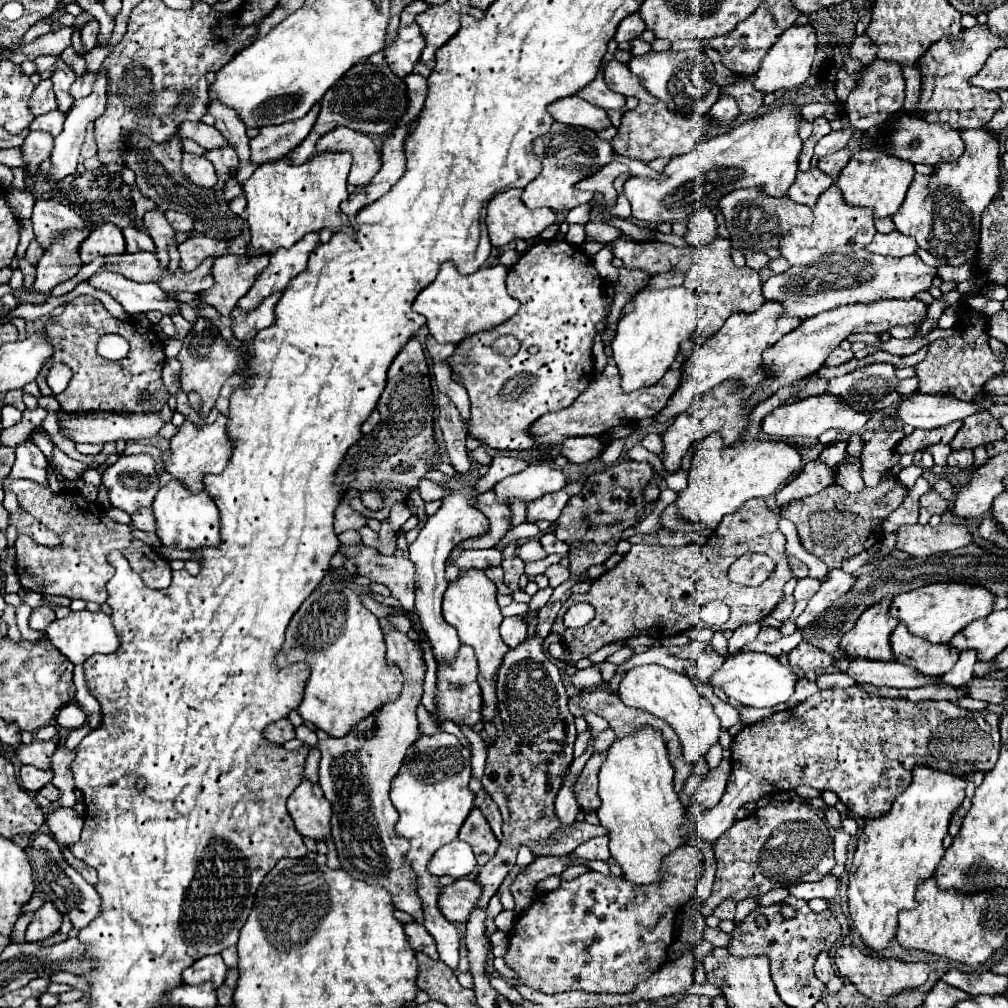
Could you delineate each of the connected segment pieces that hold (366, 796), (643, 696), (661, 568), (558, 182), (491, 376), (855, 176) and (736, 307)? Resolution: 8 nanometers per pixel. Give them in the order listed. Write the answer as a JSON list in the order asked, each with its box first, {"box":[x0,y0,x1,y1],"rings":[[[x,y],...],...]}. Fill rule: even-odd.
[{"box":[319,618,427,924],"rings":[[[381,618],[379,622],[385,632],[387,660],[389,664],[399,666],[405,678],[403,692],[399,700],[389,702],[389,706],[383,706],[383,710],[375,714],[371,734],[349,734],[345,738],[319,740],[319,786],[333,806],[333,842],[343,870],[355,880],[383,886],[391,894],[391,902],[395,908],[407,912],[415,922],[423,924],[423,904],[417,894],[417,878],[411,864],[405,862],[409,842],[395,834],[393,826],[399,814],[389,798],[389,790],[401,768],[407,748],[419,736],[415,710],[423,696],[427,666],[423,662],[423,652],[417,648],[415,642],[391,628],[387,618]]]},{"box":[619,664,721,764],"rings":[[[645,664],[627,672],[619,686],[619,698],[629,708],[639,708],[661,720],[665,720],[679,736],[683,758],[689,764],[703,760],[711,746],[717,744],[721,724],[713,712],[713,706],[697,692],[691,678],[673,670],[667,670],[659,664]]]},{"box":[553,498,793,666],"rings":[[[753,498],[751,502],[745,502],[735,514],[723,518],[711,538],[701,546],[687,544],[665,548],[633,544],[629,554],[623,556],[613,570],[597,578],[587,594],[573,594],[563,604],[563,610],[559,610],[553,632],[557,632],[565,644],[567,658],[563,658],[563,662],[575,666],[581,658],[597,652],[605,644],[623,642],[633,636],[651,636],[661,640],[687,632],[695,626],[703,626],[699,610],[711,600],[723,600],[731,608],[731,618],[717,630],[735,630],[743,624],[763,620],[783,598],[783,584],[793,578],[787,566],[785,536],[779,532],[777,522],[779,516],[767,506],[767,502]],[[749,552],[767,554],[777,564],[773,576],[763,586],[739,586],[727,578],[729,566],[739,556]],[[577,602],[589,602],[595,606],[595,618],[583,628],[565,628],[563,616]]]},{"box":[523,122,615,210],"rings":[[[553,122],[549,132],[545,136],[535,138],[535,156],[541,160],[541,174],[523,190],[523,204],[527,208],[551,208],[551,210],[571,210],[579,204],[587,204],[593,194],[591,192],[581,192],[575,190],[573,184],[583,180],[585,176],[595,174],[595,170],[603,168],[607,162],[615,158],[611,144],[607,140],[597,138],[593,130],[587,128],[577,128],[577,126],[567,126]]]},{"box":[447,238,609,450],"rings":[[[561,238],[539,240],[519,258],[515,266],[509,268],[507,292],[521,302],[521,308],[517,310],[517,314],[509,318],[505,324],[495,326],[489,332],[479,332],[463,340],[461,344],[457,344],[455,352],[447,358],[451,372],[459,374],[461,378],[459,384],[463,384],[465,390],[469,392],[471,438],[477,438],[495,450],[531,448],[533,438],[527,434],[529,426],[547,412],[569,408],[575,402],[575,398],[583,394],[583,390],[589,386],[595,372],[593,354],[591,354],[593,336],[597,332],[595,326],[599,322],[605,322],[609,312],[609,306],[603,302],[601,288],[603,288],[603,280],[595,270],[593,262],[585,256],[585,252],[579,246],[571,246]],[[503,334],[513,334],[521,342],[521,350],[513,358],[501,356],[495,350],[491,350],[491,344]],[[531,346],[537,346],[537,354],[527,352]]]},{"box":[835,150,915,218],"rings":[[[857,150],[849,164],[841,170],[835,186],[841,188],[845,202],[853,206],[869,206],[875,210],[875,218],[893,216],[905,200],[907,188],[913,182],[915,168],[909,162],[899,162],[899,158],[891,158],[889,154],[879,154],[877,150]]]},{"box":[613,236,765,344],"rings":[[[721,236],[715,238],[715,242],[707,248],[695,248],[695,246],[675,248],[671,244],[657,242],[657,240],[627,242],[623,238],[617,238],[613,242],[613,254],[617,258],[621,258],[623,266],[627,266],[627,268],[645,270],[651,276],[659,276],[665,272],[683,272],[685,274],[683,286],[687,290],[691,290],[699,300],[699,308],[697,308],[699,324],[693,334],[695,344],[701,344],[709,336],[713,336],[731,314],[739,314],[739,312],[751,314],[751,312],[759,310],[759,306],[765,302],[763,292],[761,292],[761,284],[763,284],[761,276],[747,266],[743,266],[743,268],[735,266],[729,256],[729,248],[731,248],[731,242]]]}]

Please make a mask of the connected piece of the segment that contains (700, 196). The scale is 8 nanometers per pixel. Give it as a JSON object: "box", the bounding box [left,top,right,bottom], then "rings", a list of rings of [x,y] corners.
{"box":[623,102,803,224],"rings":[[[787,102],[787,104],[771,110],[765,116],[745,120],[725,134],[701,142],[697,146],[697,150],[693,150],[689,154],[673,156],[665,166],[665,180],[651,180],[651,178],[637,178],[637,176],[627,178],[623,184],[623,194],[631,202],[633,218],[649,222],[649,224],[683,222],[697,208],[701,208],[701,206],[715,208],[725,194],[739,190],[739,188],[759,188],[767,196],[783,198],[787,194],[791,182],[795,182],[795,176],[797,176],[797,158],[799,158],[801,144],[803,144],[801,138],[797,136],[797,124],[801,120],[803,120],[803,116],[799,114],[799,106]]]}

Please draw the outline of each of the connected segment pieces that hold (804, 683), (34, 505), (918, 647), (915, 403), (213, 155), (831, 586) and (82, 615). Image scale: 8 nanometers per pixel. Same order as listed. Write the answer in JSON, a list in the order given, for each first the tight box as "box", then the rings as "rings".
[{"box":[787,679,819,706],"rings":[[[807,679],[797,681],[795,685],[795,696],[787,702],[787,706],[795,706],[795,704],[803,702],[805,698],[809,698],[809,696],[814,695],[818,691],[819,688],[816,682],[808,681]]]},{"box":[3,480,171,604],"rings":[[[3,480],[7,484],[7,488],[11,488],[17,494],[19,506],[23,506],[31,516],[44,523],[47,528],[55,530],[61,538],[63,538],[63,546],[59,546],[59,550],[49,550],[47,546],[39,546],[35,540],[31,540],[29,536],[19,536],[15,542],[15,550],[17,550],[17,574],[21,580],[21,586],[25,590],[31,592],[39,592],[45,596],[67,596],[71,600],[81,598],[85,602],[97,602],[97,604],[105,604],[107,600],[107,588],[105,584],[109,582],[109,578],[113,576],[113,568],[107,562],[107,554],[111,550],[121,550],[127,558],[131,568],[137,572],[146,586],[155,588],[155,590],[163,590],[169,586],[171,582],[171,568],[165,560],[161,560],[159,554],[155,554],[155,550],[151,546],[147,546],[141,540],[135,540],[131,534],[131,526],[121,526],[117,522],[113,522],[105,510],[101,510],[99,506],[87,502],[79,490],[65,490],[63,494],[53,494],[51,488],[47,486],[39,486],[37,482],[27,482],[27,480]]]},{"box":[891,624,959,676],"rings":[[[899,624],[891,634],[891,648],[895,662],[917,668],[927,676],[943,676],[955,666],[959,656],[949,646],[939,646],[923,638],[915,638],[903,624]]]},{"box":[895,394,991,430],"rings":[[[911,394],[909,398],[903,398],[897,406],[895,418],[899,418],[903,424],[909,424],[913,428],[921,430],[933,430],[937,426],[945,426],[955,420],[965,420],[967,416],[989,410],[991,400],[979,398],[977,402],[963,402],[957,398],[949,398],[945,394],[931,396],[931,394]]]},{"box":[205,146,239,188],"rings":[[[225,146],[223,150],[211,150],[205,156],[211,160],[211,164],[215,166],[217,176],[219,176],[219,182],[215,188],[225,188],[225,182],[235,174],[235,168],[239,166],[239,158],[235,154],[235,148]]]},{"box":[795,570,855,628],"rings":[[[831,570],[825,582],[821,584],[819,592],[809,600],[807,608],[795,618],[795,626],[803,628],[805,624],[811,624],[811,620],[817,618],[817,614],[821,614],[829,602],[833,602],[835,598],[841,598],[853,584],[855,584],[855,578],[851,574],[845,574],[843,570]]]},{"box":[45,610,119,664],"rings":[[[89,610],[69,612],[69,616],[51,622],[45,628],[45,636],[73,664],[83,664],[93,654],[111,654],[113,650],[119,648],[119,638],[117,638],[117,634],[113,630],[111,616],[107,616],[105,612],[89,612]]]}]

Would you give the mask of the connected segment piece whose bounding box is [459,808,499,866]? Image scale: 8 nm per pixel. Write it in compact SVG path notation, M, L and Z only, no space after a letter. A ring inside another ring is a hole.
M479 808L471 810L471 814L467 816L467 822L461 826L459 838L465 840L467 844L471 844L479 866L485 866L499 848L499 842L491 834L490 826L485 822L485 816L481 814Z

